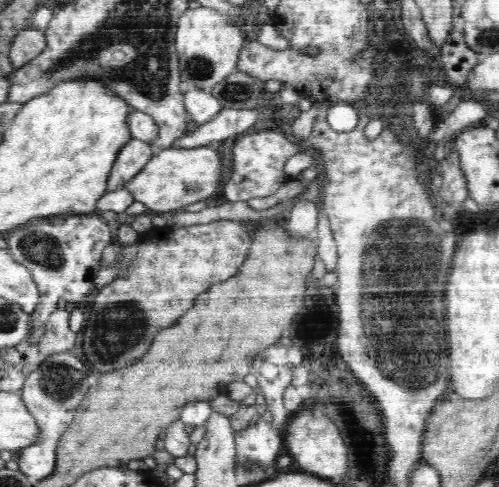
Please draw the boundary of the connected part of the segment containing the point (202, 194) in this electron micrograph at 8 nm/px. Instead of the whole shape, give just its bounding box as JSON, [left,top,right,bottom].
[121,146,227,214]

